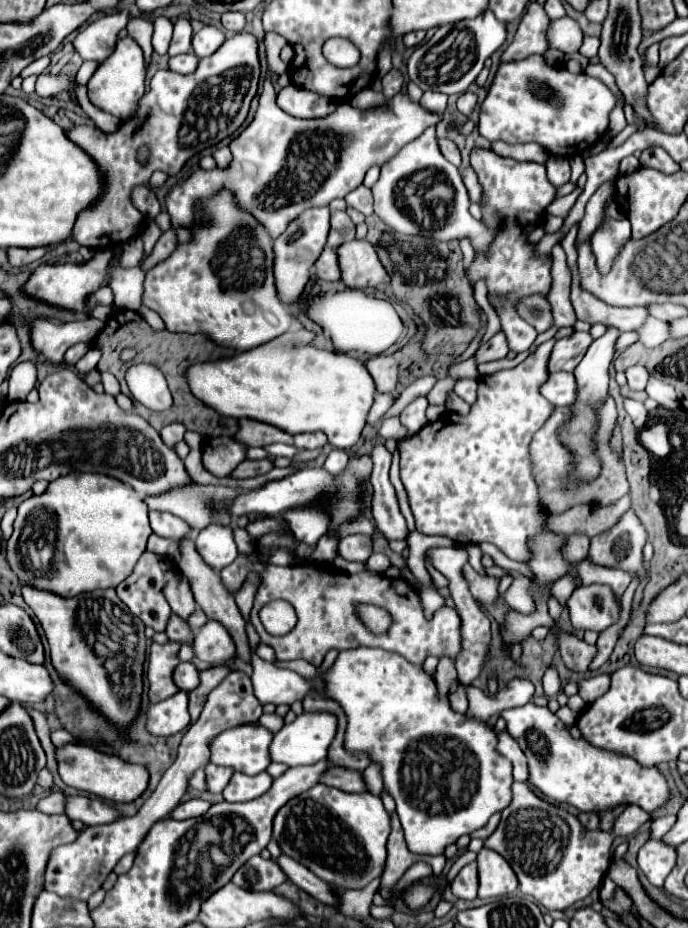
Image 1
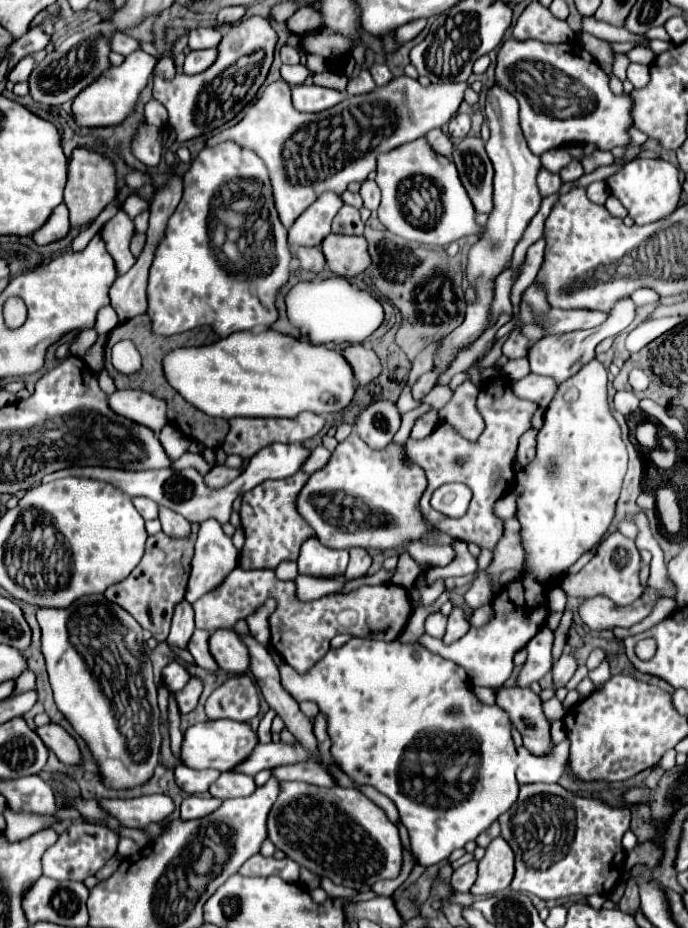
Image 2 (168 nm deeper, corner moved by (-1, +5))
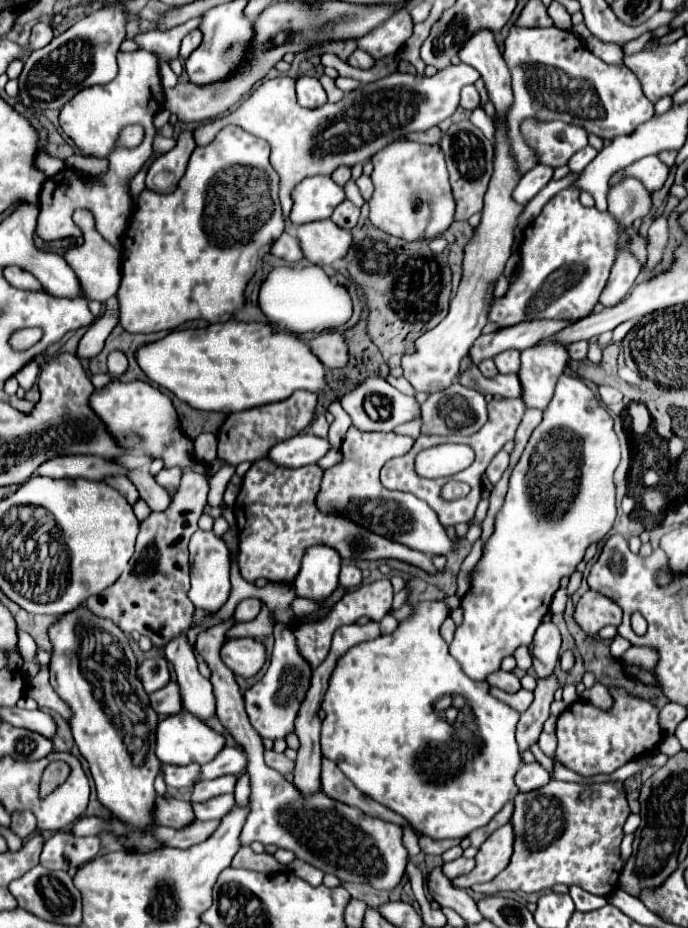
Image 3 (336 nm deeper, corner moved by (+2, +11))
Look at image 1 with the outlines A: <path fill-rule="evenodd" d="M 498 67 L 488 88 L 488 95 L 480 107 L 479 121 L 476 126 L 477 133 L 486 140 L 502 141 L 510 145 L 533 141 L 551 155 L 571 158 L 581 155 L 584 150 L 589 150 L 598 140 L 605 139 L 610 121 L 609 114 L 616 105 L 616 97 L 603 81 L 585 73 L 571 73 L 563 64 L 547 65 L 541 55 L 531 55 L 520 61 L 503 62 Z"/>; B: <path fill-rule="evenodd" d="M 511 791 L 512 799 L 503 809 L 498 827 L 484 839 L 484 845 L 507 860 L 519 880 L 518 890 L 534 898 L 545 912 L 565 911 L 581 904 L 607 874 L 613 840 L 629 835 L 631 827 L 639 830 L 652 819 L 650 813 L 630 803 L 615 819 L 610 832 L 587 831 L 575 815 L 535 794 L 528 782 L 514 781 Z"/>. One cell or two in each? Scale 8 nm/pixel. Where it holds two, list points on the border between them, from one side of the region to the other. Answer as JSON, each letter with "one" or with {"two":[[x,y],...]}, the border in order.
{"A":"one","B":"one"}

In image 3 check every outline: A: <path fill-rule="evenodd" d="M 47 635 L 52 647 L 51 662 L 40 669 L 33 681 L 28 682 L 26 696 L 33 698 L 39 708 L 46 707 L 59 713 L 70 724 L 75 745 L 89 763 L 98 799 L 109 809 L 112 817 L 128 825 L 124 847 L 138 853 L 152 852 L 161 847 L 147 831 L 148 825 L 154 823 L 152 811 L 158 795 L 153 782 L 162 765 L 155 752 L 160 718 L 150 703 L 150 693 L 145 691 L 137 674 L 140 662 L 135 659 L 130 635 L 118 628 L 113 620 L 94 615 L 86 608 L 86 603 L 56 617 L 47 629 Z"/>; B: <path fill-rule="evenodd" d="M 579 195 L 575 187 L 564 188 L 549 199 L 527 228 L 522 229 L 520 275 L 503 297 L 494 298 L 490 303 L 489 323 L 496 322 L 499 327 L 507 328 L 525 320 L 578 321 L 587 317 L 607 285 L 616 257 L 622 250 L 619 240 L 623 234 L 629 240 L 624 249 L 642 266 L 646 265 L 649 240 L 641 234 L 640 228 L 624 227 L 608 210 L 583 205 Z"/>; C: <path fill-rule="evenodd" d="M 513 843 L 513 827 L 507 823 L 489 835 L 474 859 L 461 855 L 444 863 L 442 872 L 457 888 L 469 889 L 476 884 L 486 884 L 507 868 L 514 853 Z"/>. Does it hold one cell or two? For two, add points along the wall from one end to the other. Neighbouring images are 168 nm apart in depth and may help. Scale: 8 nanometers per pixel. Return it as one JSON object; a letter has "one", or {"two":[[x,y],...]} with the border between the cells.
{"A":{"two":[[46,668],[49,671],[50,685],[71,714],[69,721]]},"B":"one","C":{"two":[[474,859],[474,866],[467,873],[457,876],[452,881]]}}

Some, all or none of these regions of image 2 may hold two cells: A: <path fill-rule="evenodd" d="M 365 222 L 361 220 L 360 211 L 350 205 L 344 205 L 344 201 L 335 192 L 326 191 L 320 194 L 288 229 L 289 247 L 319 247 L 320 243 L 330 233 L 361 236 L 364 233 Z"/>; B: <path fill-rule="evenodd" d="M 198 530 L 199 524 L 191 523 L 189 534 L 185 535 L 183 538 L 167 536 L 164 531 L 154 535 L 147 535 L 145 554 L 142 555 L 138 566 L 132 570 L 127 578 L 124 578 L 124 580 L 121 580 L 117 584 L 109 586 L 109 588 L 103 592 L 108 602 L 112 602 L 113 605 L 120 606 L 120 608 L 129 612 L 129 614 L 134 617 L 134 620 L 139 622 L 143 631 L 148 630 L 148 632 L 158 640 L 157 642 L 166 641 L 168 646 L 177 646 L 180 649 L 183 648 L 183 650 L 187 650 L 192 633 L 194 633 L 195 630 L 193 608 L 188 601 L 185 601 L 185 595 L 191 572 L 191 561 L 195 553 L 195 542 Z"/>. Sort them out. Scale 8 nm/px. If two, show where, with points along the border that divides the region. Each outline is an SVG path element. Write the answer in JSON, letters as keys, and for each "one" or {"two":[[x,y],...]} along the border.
{"A":{"two":[[344,205],[330,222],[331,232]]},"B":{"two":[[184,601],[182,600],[173,610],[166,640]]}}

